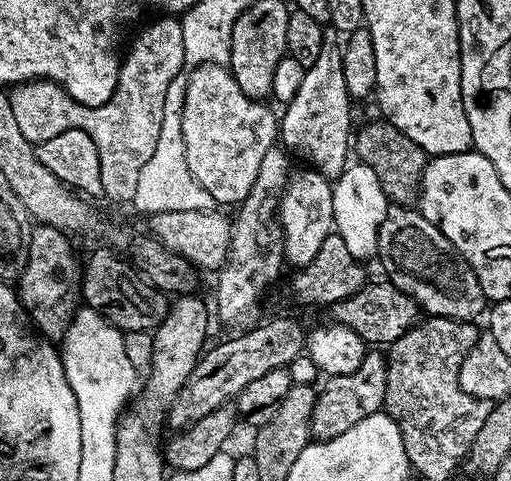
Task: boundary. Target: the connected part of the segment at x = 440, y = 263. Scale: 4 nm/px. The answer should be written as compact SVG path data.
M408 205L389 206L388 215L377 233L376 255L388 274L385 275L387 282L401 287L429 316L472 321L480 310L485 310L482 280L453 251L450 240L437 227L430 225L419 210Z

